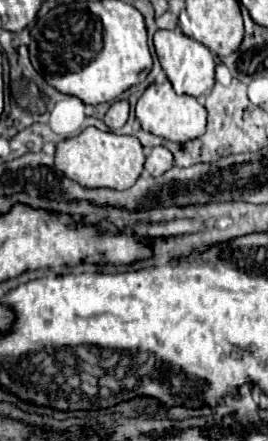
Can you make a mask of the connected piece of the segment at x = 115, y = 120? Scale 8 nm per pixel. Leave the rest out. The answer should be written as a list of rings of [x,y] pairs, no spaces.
[[[117,100],[115,104],[111,104],[111,108],[107,110],[103,122],[111,128],[111,130],[119,130],[129,118],[129,100]]]

